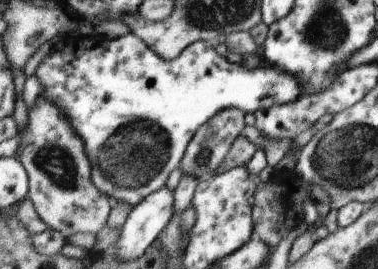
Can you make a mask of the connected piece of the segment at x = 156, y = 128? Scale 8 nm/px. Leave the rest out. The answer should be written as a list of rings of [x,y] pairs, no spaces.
[[[72,33],[64,35],[63,45],[47,55],[37,71],[35,71],[39,83],[41,83],[41,97],[45,97],[47,101],[57,101],[57,105],[61,105],[61,109],[64,113],[68,115],[69,121],[72,122],[73,129],[77,131],[85,139],[83,145],[88,146],[87,157],[93,162],[93,181],[101,189],[101,193],[107,193],[109,197],[112,198],[114,203],[118,201],[123,201],[123,203],[129,203],[129,205],[137,205],[140,201],[143,201],[145,197],[151,196],[153,192],[157,189],[163,188],[167,177],[171,175],[173,169],[179,167],[179,163],[183,159],[187,145],[191,141],[195,132],[203,124],[207,124],[213,116],[217,113],[223,112],[224,109],[242,109],[246,113],[255,113],[259,109],[267,109],[273,107],[274,105],[289,103],[297,99],[299,96],[304,94],[303,85],[299,83],[299,79],[279,67],[269,67],[267,65],[261,65],[257,69],[247,69],[244,65],[239,65],[239,63],[231,63],[226,57],[221,57],[217,51],[215,51],[212,42],[199,40],[195,44],[188,45],[184,49],[176,60],[165,61],[160,54],[157,54],[141,37],[137,37],[136,34],[129,33],[120,37],[113,39],[108,39],[101,34],[95,33],[92,36],[83,37],[80,35],[73,35]]]

